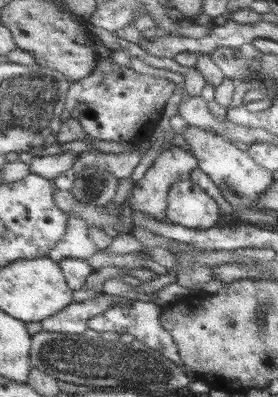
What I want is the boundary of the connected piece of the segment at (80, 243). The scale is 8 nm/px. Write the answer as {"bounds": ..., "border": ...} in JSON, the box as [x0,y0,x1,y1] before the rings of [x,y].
{"bounds":[48,214,98,264],"border":[[[75,214],[67,215],[67,232],[59,239],[59,244],[49,252],[48,259],[56,260],[59,264],[64,258],[89,259],[98,250],[96,244],[89,238],[89,226],[83,218]]]}

